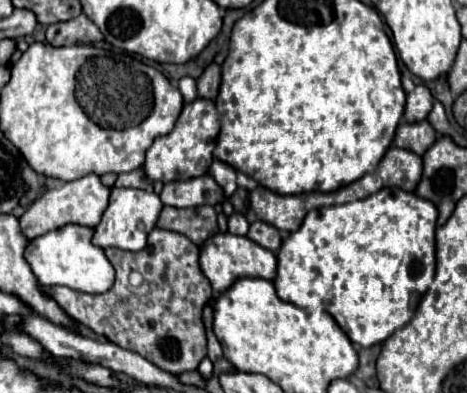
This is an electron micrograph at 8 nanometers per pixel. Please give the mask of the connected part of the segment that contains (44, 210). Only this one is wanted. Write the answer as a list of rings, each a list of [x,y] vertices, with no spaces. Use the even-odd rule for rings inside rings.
[[[90,173],[82,179],[68,181],[68,183],[62,183],[60,187],[48,189],[20,217],[20,227],[28,239],[36,239],[48,231],[58,229],[58,227],[68,225],[68,223],[76,223],[76,225],[84,225],[84,227],[96,227],[100,223],[102,213],[108,207],[108,199],[110,199],[110,187],[106,187],[96,173]]]

